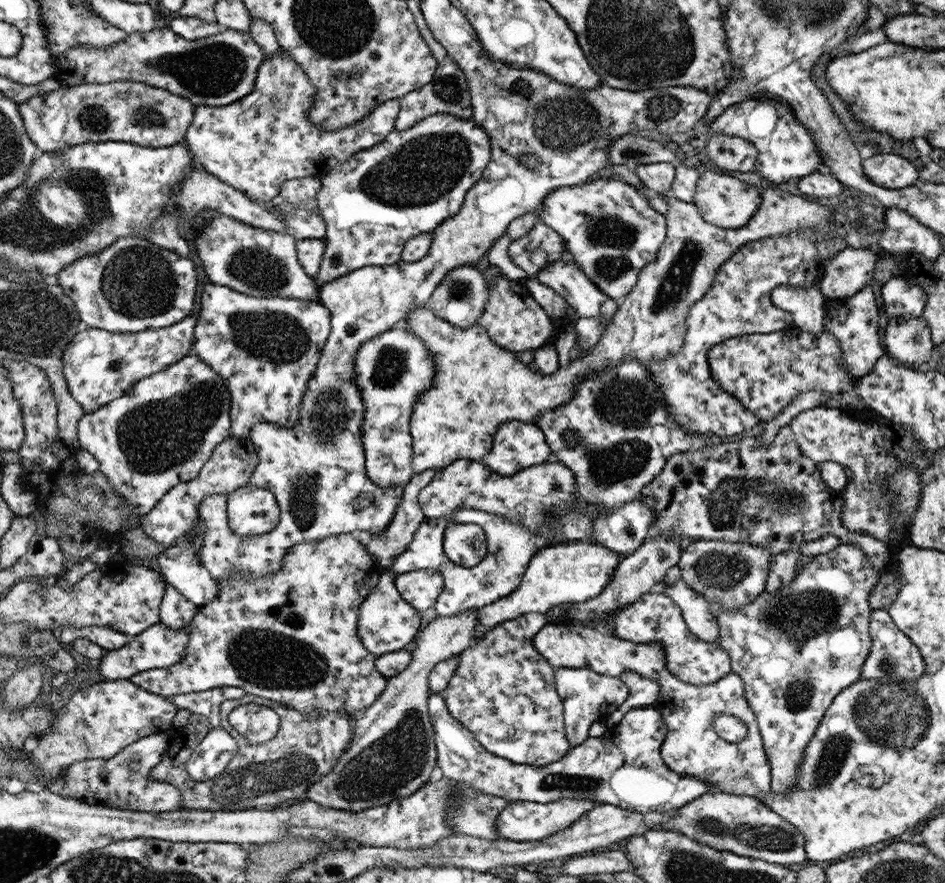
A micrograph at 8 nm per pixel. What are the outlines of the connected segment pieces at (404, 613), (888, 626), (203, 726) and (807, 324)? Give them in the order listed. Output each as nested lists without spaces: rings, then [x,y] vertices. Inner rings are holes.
[[[391,567],[384,568],[380,584],[370,593],[370,598],[366,597],[366,606],[361,606],[362,622],[357,622],[357,634],[362,634],[362,642],[366,642],[366,646],[370,646],[378,657],[398,652],[414,642],[422,624],[420,612],[402,598],[394,584],[394,577],[396,572]]]
[[[872,609],[870,614],[869,636],[873,641],[870,655],[866,662],[862,664],[862,679],[876,679],[878,677],[888,677],[888,680],[906,681],[918,679],[924,671],[926,664],[918,650],[916,643],[910,640],[897,626],[888,610]]]
[[[246,693],[242,698],[226,700],[220,706],[218,726],[226,730],[226,714],[237,706],[256,703],[274,708],[280,717],[280,728],[272,740],[260,746],[248,746],[246,738],[230,734],[238,744],[236,755],[227,764],[224,771],[210,780],[198,781],[190,777],[186,770],[186,761],[196,746],[208,732],[216,727],[202,715],[191,714],[188,726],[175,727],[170,731],[170,744],[164,754],[160,767],[154,767],[150,779],[154,782],[172,784],[182,794],[180,809],[206,811],[239,811],[246,809],[273,808],[293,798],[304,797],[322,777],[333,772],[334,766],[341,760],[342,753],[349,748],[354,738],[355,722],[350,714],[324,710],[317,714],[288,707],[285,703],[274,703]]]
[[[818,284],[808,288],[777,285],[770,296],[774,305],[791,314],[793,323],[800,330],[806,330],[814,336],[825,330],[823,320],[826,298],[820,294]]]

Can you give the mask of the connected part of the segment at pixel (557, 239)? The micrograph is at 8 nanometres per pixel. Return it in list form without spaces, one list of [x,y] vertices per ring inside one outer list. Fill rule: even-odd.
[[[540,220],[528,234],[512,241],[508,248],[512,262],[525,270],[528,278],[556,262],[566,254],[565,251],[566,245],[560,234]]]

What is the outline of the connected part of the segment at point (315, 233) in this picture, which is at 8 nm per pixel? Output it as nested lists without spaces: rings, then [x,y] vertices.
[[[298,208],[284,213],[289,226],[289,235],[298,241],[308,239],[324,240],[328,236],[328,226],[320,215],[308,209]]]

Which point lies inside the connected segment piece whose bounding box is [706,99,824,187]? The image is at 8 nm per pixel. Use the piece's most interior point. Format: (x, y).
(786, 149)

